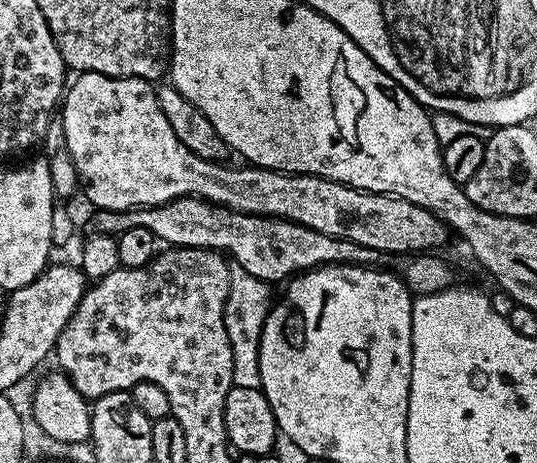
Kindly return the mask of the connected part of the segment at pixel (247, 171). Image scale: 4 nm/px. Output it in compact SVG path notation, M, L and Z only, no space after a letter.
M81 72L75 77L76 81L67 85L62 97L62 115L66 132L66 146L70 150L70 158L74 158L74 166L80 175L82 192L88 195L88 200L96 210L114 210L115 212L131 212L134 208L153 208L183 196L199 196L201 200L209 200L212 204L220 204L229 208L231 212L245 212L251 216L275 216L278 220L298 222L302 226L310 226L310 230L318 230L318 234L330 234L330 238L346 238L350 242L358 242L358 246L370 246L370 250L378 250L381 254L388 252L404 252L403 254L424 254L429 250L440 250L440 247L450 237L450 230L430 210L422 206L414 206L414 202L406 202L397 196L386 196L383 192L363 192L361 188L351 188L348 184L339 184L321 176L301 176L290 172L274 172L271 168L243 166L244 168L227 168L224 162L198 158L182 142L178 142L178 134L174 134L170 122L166 122L166 114L162 114L162 106L158 106L156 88L149 81L138 78L122 78L121 76L107 76L97 72Z

